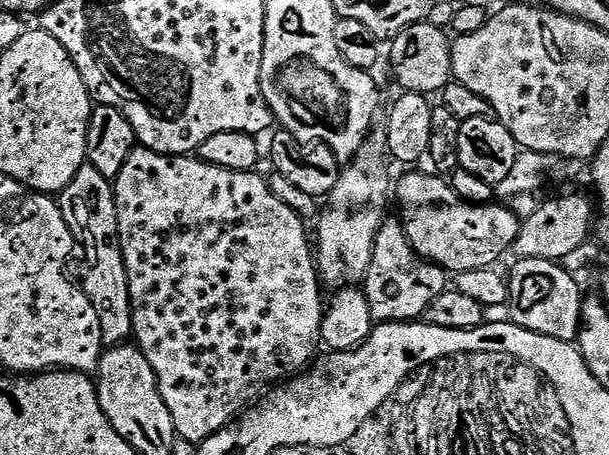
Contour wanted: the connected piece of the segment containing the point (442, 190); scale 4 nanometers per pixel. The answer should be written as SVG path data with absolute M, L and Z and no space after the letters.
M436 174L409 175L401 184L396 184L395 199L401 202L399 218L413 251L430 263L438 263L449 273L478 271L484 267L492 268L501 259L501 254L512 248L517 234L521 232L522 220L516 213L502 205L474 205L465 203L454 193L452 186Z

